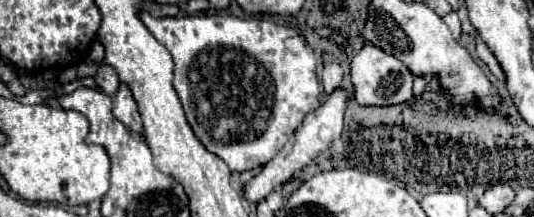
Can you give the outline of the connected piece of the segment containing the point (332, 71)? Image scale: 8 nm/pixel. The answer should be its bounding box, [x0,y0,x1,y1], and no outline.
[321,63,343,95]

